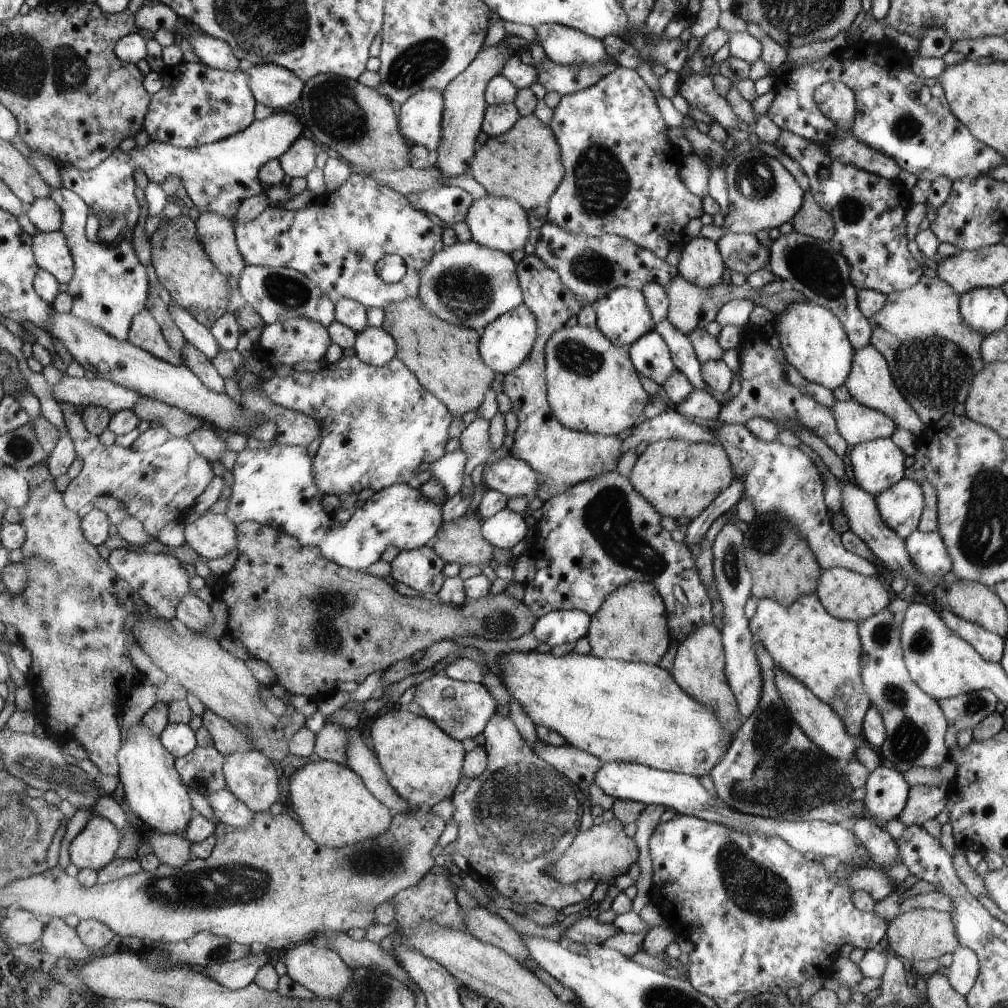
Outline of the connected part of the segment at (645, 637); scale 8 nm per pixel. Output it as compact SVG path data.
M627 582L608 595L599 611L591 615L591 626L588 629L587 637L592 647L592 654L597 657L656 665L672 645L672 632L663 597L651 582Z

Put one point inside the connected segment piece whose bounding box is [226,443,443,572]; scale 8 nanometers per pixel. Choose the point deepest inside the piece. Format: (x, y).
(275, 486)

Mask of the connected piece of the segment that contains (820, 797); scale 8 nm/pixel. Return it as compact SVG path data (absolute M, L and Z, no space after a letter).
M755 643L755 651L763 670L763 693L756 710L750 717L742 720L741 728L724 753L723 761L715 765L708 774L715 784L717 795L740 812L783 821L824 821L848 827L852 818L866 817L867 810L863 801L854 801L850 795L852 786L848 785L843 771L849 760L829 757L803 734L773 685L774 671L778 667L774 659L760 643Z

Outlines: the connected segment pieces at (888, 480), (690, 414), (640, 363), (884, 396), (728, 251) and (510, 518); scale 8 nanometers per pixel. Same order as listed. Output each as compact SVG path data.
M877 438L853 447L850 452L852 481L872 496L905 477L907 456L891 438Z
M692 389L691 395L686 400L673 405L682 415L688 418L702 418L716 422L716 417L721 411L722 405L708 391Z
M654 330L633 342L627 351L641 376L651 378L660 386L676 370L670 347L663 335Z
M870 343L855 349L852 357L852 366L848 376L845 378L844 386L846 386L846 390L850 393L853 401L880 411L882 414L887 414L898 427L910 430L918 439L928 427L920 420L918 413L909 405L909 402L900 394L898 387L892 380L889 364L884 356Z
M727 233L718 242L725 265L743 276L768 266L769 248L752 233Z
M504 507L481 524L481 533L493 548L510 550L526 536L526 522L520 512Z

